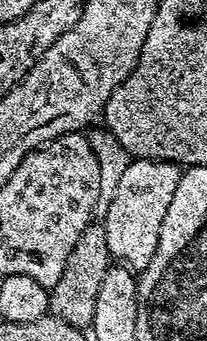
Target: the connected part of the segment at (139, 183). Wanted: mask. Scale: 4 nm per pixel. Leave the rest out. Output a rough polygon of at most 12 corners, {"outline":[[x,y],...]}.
{"outline":[[168,160],[125,163],[102,227],[108,252],[141,270],[182,175]]}

